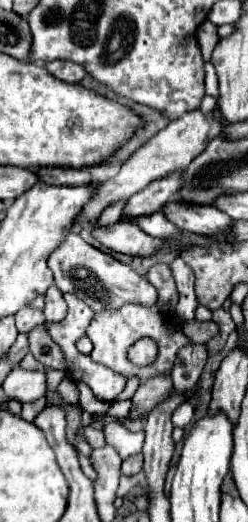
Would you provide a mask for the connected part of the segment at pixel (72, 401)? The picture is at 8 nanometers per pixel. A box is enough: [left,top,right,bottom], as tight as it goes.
[57,378,81,411]

